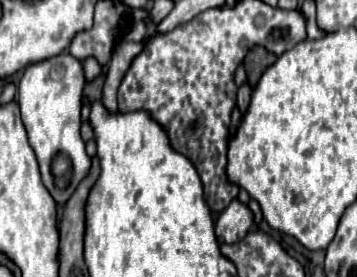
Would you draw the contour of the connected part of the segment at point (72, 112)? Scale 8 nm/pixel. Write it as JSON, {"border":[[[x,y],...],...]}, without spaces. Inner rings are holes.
{"border":[[[63,51],[61,55],[55,55],[51,59],[29,65],[25,69],[19,89],[17,89],[21,119],[27,129],[29,143],[39,161],[43,185],[47,187],[47,191],[59,205],[65,205],[71,199],[77,185],[87,177],[87,173],[91,169],[91,159],[85,153],[85,143],[79,135],[83,87],[85,87],[85,77],[83,77],[81,63],[75,57],[71,57],[69,51]],[[59,153],[67,155],[73,165],[73,177],[71,177],[71,183],[67,189],[59,189],[51,175],[51,163],[53,163],[55,155],[59,155]]]}

